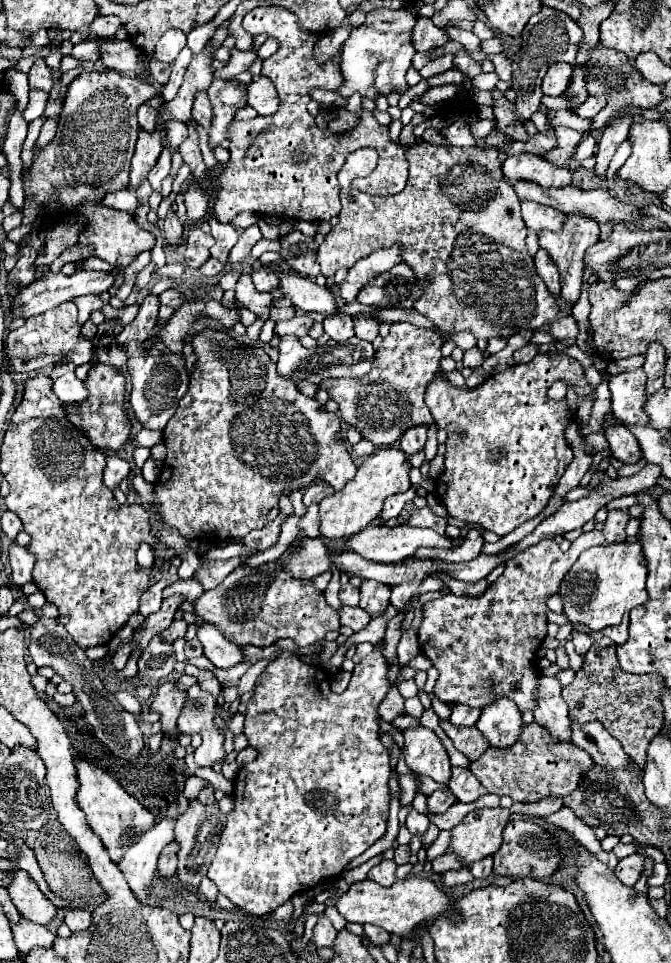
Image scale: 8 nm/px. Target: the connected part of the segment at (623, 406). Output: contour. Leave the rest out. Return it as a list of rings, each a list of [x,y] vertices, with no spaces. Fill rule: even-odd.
[[[623,372],[609,378],[609,390],[613,396],[613,412],[625,426],[647,426],[647,412],[643,412],[645,396],[645,372]]]

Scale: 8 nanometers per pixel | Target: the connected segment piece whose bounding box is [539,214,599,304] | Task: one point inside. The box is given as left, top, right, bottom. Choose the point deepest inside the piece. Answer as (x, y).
(566, 248)

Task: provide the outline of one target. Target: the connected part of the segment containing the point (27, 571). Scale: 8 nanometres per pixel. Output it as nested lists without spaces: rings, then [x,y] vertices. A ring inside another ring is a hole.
[[[15,540],[9,546],[9,560],[11,560],[11,576],[17,586],[31,582],[31,570],[35,564],[35,556],[29,552],[29,546],[21,546]]]

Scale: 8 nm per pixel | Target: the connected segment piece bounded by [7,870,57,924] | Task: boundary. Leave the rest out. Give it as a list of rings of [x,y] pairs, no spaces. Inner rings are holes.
[[[7,870],[7,878],[7,892],[23,918],[37,924],[47,924],[53,920],[57,908],[51,900],[45,898],[45,894],[39,890],[35,880],[27,876],[27,872]]]

